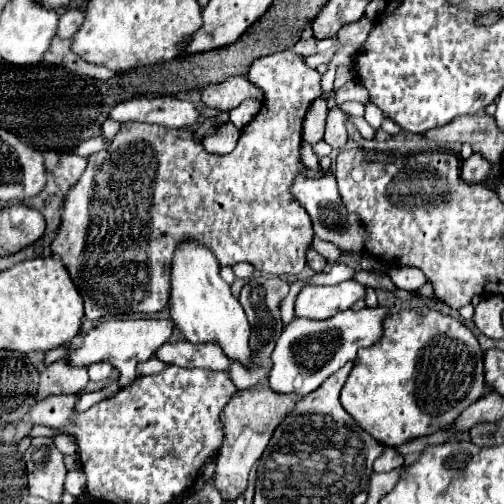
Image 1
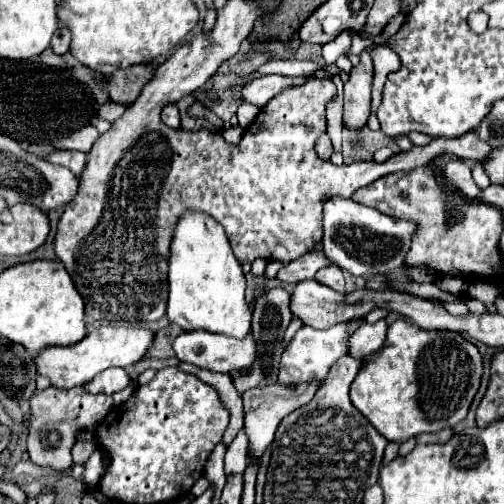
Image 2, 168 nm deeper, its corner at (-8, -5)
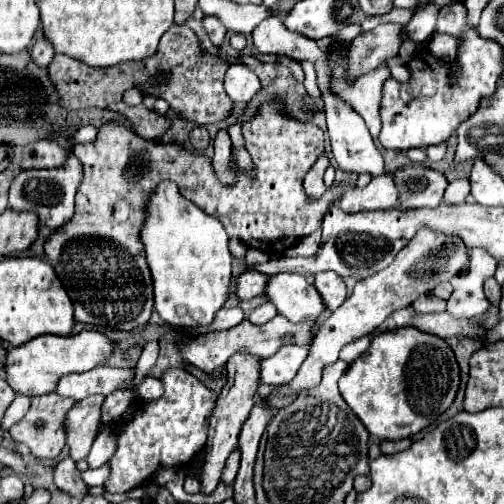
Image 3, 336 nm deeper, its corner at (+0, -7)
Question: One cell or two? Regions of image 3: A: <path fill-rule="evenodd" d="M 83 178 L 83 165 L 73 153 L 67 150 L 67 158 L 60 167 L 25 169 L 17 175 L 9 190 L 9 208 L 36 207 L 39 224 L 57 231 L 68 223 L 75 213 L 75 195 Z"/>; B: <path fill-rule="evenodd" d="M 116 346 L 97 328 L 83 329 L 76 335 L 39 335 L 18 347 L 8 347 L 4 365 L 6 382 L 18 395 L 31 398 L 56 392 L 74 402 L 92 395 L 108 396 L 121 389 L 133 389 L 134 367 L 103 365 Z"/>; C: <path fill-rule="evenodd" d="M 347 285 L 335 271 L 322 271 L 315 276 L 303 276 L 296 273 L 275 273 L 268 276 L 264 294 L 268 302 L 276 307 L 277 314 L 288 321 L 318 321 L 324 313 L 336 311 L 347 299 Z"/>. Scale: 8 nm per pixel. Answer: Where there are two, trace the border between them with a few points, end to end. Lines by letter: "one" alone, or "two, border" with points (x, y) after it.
A: one
B: two, border (102, 364), (96, 365), (82, 373), (65, 374), (56, 383), (55, 391)
C: two, border (312, 277), (313, 285), (322, 299), (326, 312)

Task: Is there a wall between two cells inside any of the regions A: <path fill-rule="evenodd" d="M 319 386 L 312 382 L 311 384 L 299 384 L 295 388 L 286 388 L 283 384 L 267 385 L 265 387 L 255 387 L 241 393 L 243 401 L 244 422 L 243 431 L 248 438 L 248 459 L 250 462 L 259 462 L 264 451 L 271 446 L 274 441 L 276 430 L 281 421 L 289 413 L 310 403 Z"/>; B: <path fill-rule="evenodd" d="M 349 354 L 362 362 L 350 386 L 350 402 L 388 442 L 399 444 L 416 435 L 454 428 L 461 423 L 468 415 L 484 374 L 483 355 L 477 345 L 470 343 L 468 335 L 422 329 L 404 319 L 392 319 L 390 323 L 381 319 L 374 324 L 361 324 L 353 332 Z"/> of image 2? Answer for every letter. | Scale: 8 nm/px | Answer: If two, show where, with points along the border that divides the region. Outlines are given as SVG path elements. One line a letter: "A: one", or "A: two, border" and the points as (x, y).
A: one
B: two, border (389, 323), (386, 327), (386, 336), (383, 343), (374, 352), (370, 352), (360, 359)

